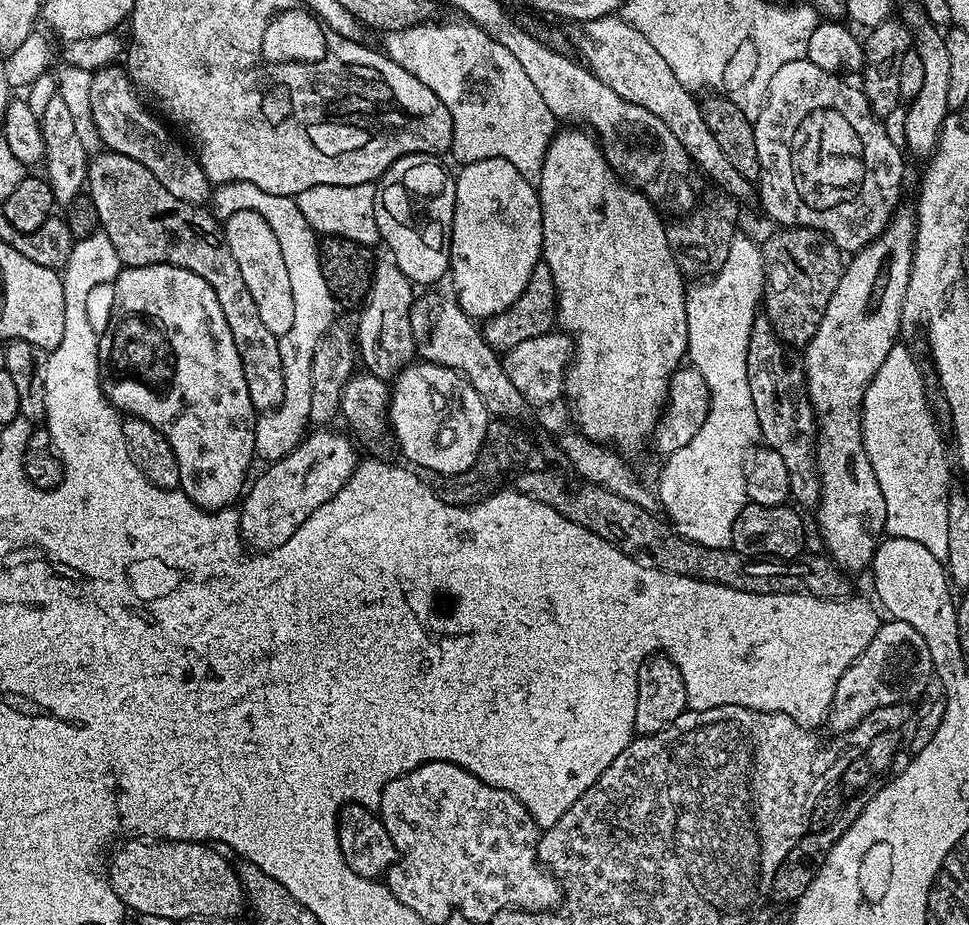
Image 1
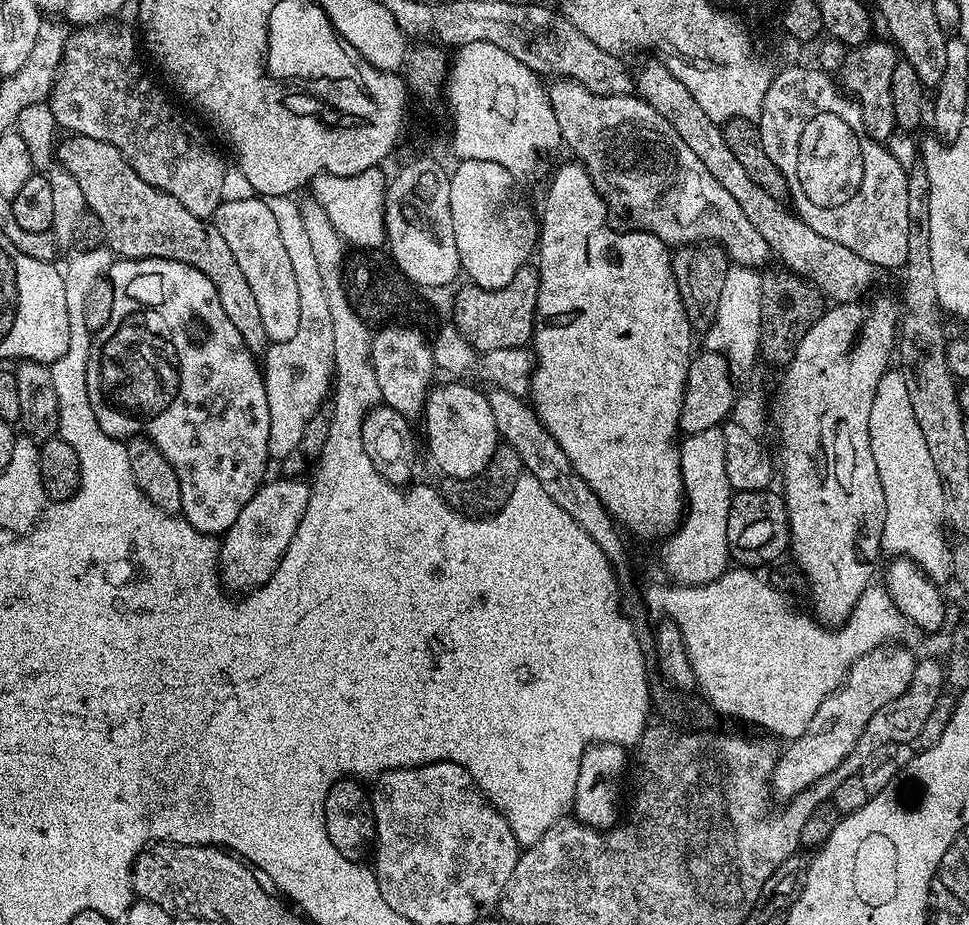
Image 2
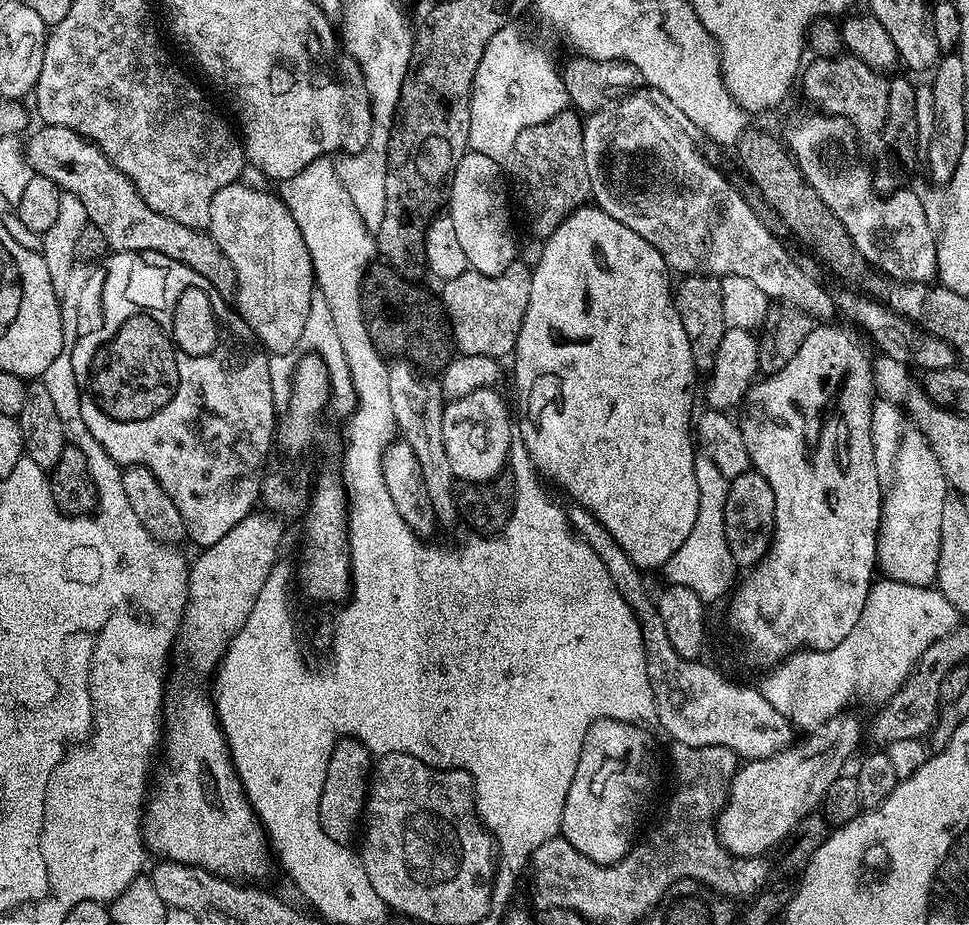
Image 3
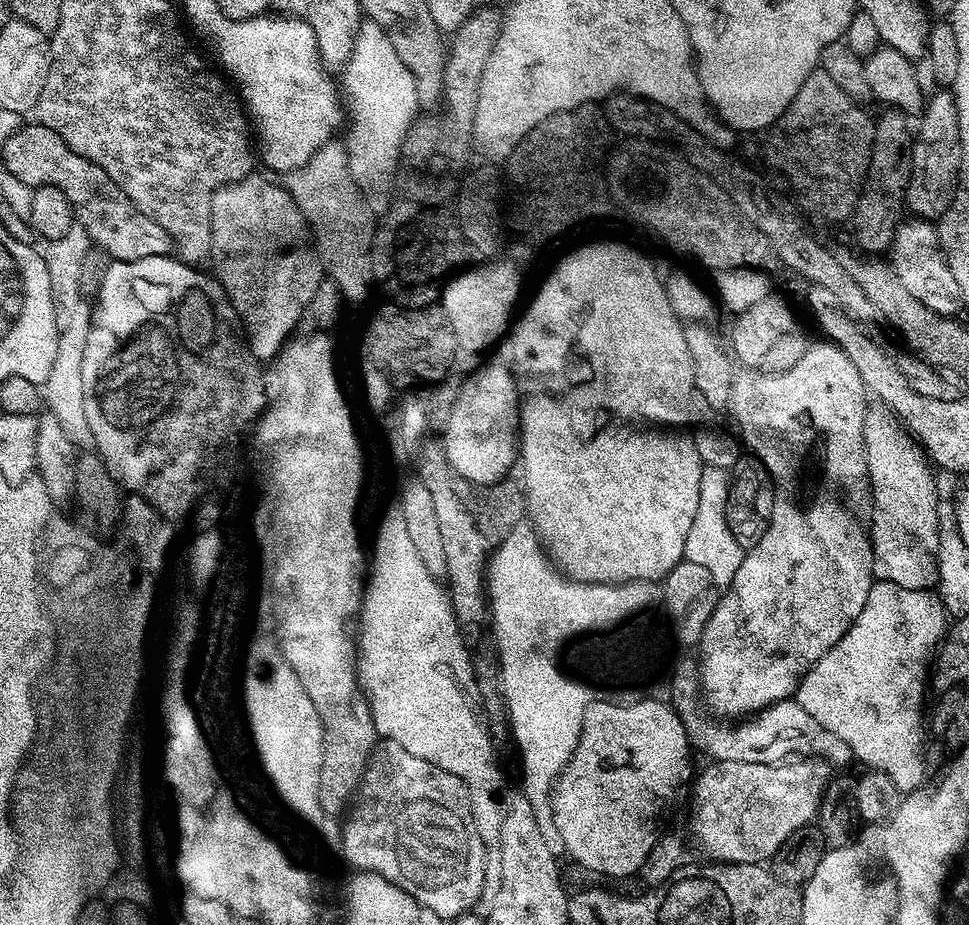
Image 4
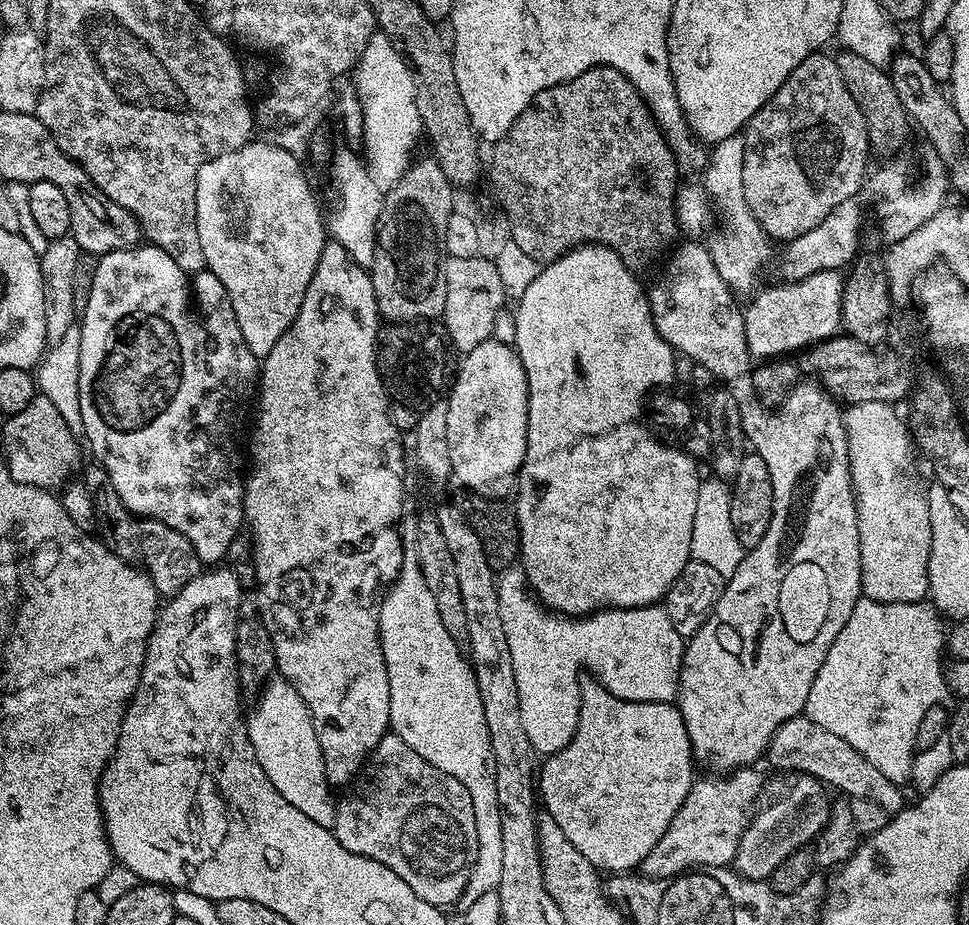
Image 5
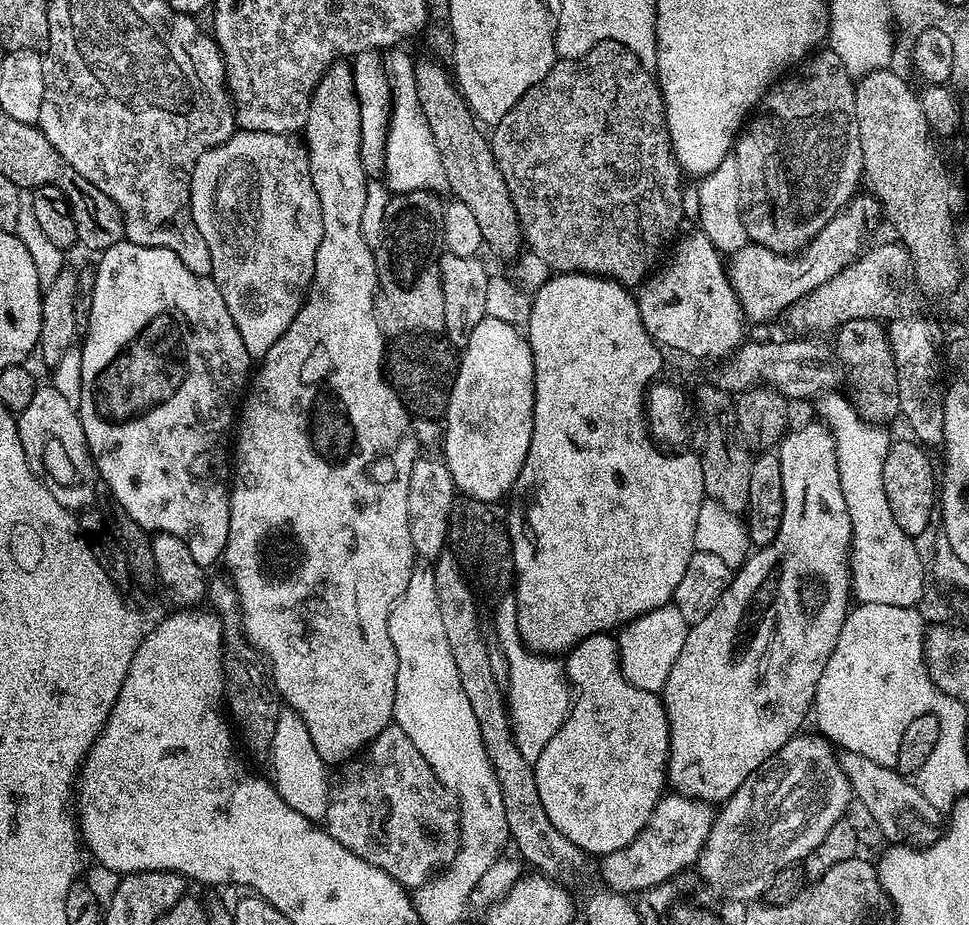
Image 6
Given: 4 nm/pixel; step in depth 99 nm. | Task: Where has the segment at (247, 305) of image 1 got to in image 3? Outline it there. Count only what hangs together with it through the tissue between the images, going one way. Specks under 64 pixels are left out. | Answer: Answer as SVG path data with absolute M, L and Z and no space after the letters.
M44 124L32 137L27 137L24 153L35 175L50 178L50 182L58 185L61 192L74 194L74 198L82 201L82 206L86 206L88 222L98 226L98 230L102 230L102 235L106 237L106 242L112 252L166 254L166 258L174 258L174 262L182 262L186 266L190 266L190 270L202 274L202 278L206 278L206 282L213 284L224 300L231 301L235 297L236 275L234 270L230 266L226 254L222 254L222 250L207 231L182 226L182 222L174 222L174 218L166 218L166 214L158 214L158 210L150 210L150 206L146 206L142 194L138 194L134 182L130 182L130 178L126 178L126 174L122 174L122 170L118 170L118 166L114 166L114 162L110 162L110 158L106 158L104 151L92 140L80 136L73 128L57 124Z

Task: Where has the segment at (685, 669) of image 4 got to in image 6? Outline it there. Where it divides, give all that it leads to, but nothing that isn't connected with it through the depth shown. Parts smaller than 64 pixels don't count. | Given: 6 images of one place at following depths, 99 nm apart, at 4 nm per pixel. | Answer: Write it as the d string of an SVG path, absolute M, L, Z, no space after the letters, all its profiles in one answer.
M850 750L839 753L838 763L852 787L853 797L860 800L862 806L867 806L870 814L874 814L885 841L893 845L927 848L929 844L935 844L941 839L941 809L930 806L930 802L922 798L915 783L907 775L901 774L896 768L883 768L878 762L870 762L870 758L862 758Z

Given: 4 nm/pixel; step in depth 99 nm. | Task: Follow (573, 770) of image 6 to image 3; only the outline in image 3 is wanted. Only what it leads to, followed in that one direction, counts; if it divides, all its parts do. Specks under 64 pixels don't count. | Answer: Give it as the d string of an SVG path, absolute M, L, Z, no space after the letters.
M610 718L595 720L584 730L578 770L574 770L574 782L566 794L566 810L562 810L560 835L596 864L618 862L637 839L636 823L652 788L652 740L648 731L647 727Z

